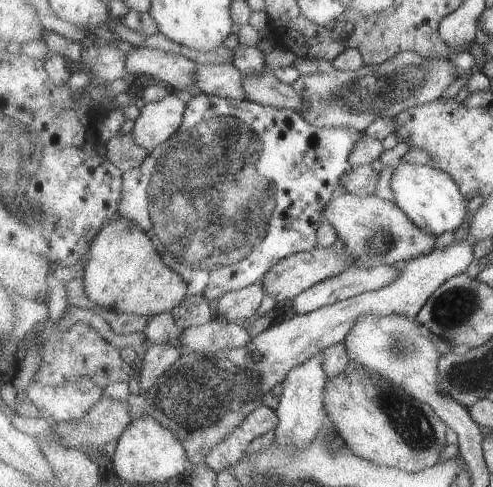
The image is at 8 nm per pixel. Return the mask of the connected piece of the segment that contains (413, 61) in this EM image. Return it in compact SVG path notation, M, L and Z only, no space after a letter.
M406 51L379 66L364 64L357 71L333 69L328 73L320 72L312 76L299 76L294 83L294 88L305 101L305 110L302 112L304 119L320 127L328 124L329 127L347 125L362 134L379 117L394 119L410 108L437 102L440 94L444 94L444 90L448 90L448 86L456 82L456 62L452 62L452 59L452 57L426 59L415 51Z

